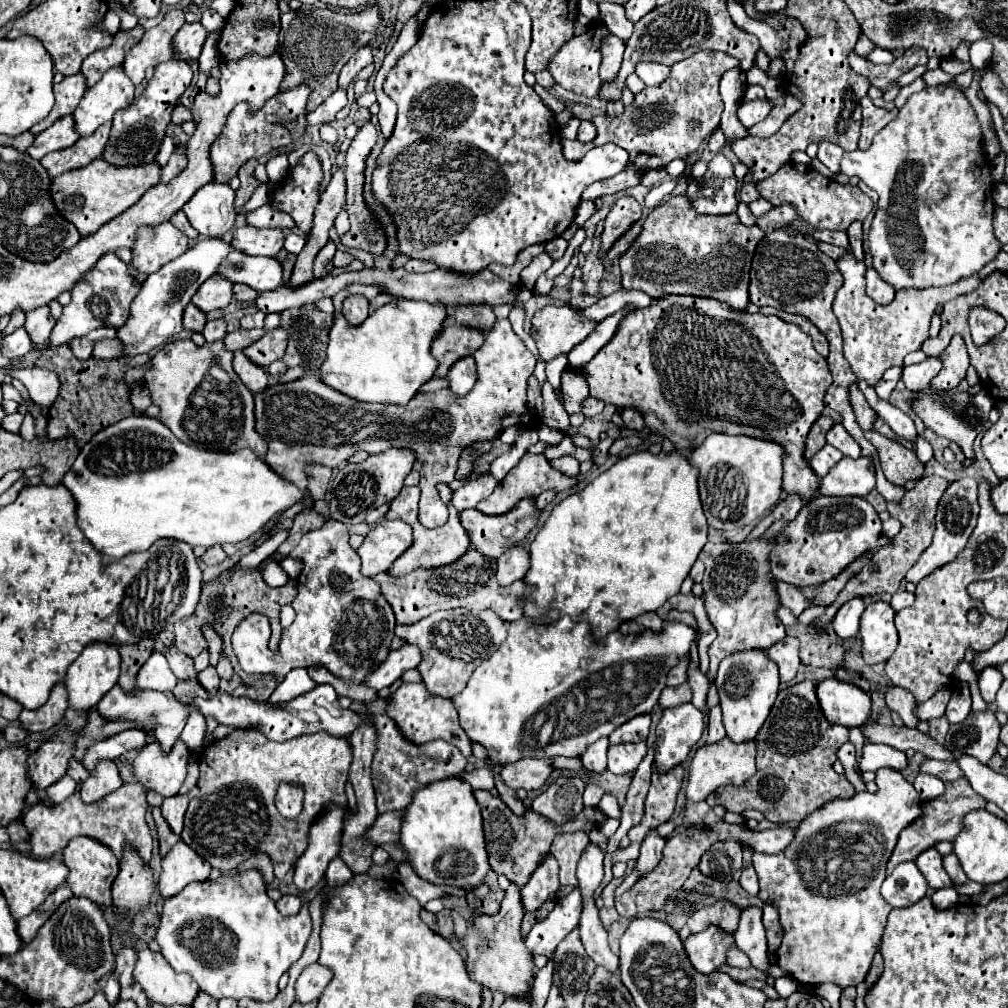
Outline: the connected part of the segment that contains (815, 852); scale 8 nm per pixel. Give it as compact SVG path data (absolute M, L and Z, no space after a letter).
M881 768L877 772L877 778L875 778L879 790L875 794L855 794L851 800L839 800L835 798L833 802L825 802L819 810L807 814L795 828L795 838L793 842L779 854L757 854L753 852L753 868L759 876L759 898L765 902L765 904L771 904L777 908L779 912L779 922L781 922L781 928L783 928L783 942L777 950L777 962L779 966L789 974L793 976L797 982L801 984L807 984L807 986L819 986L823 982L835 982L839 984L841 988L847 988L847 986L857 986L859 982L865 980L867 972L869 972L869 966L873 962L873 956L877 952L877 946L881 942L881 936L883 936L883 930L885 930L885 922L887 922L887 916L891 912L891 906L881 898L881 884L885 880L885 864L897 844L897 838L901 834L903 828L907 828L913 820L917 820L921 816L921 798L917 794L917 790L897 772L897 770L889 770L889 768Z

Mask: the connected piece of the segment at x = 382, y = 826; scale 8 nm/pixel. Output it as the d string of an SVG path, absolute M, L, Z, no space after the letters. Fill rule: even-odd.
M385 812L379 814L373 826L365 832L365 838L373 846L381 846L385 842L397 842L401 830L401 812Z

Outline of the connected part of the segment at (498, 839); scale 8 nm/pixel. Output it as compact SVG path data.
M475 790L475 798L483 812L483 830L485 830L485 848L489 854L489 866L495 874L503 874L509 882L523 888L531 872L543 862L543 858L549 854L549 846L557 834L563 832L591 832L591 828L599 826L605 820L605 814L599 808L583 808L575 818L563 822L561 826L553 824L551 820L543 818L541 814L535 814L533 810L527 810L527 816L515 816L497 796L491 796L487 790Z

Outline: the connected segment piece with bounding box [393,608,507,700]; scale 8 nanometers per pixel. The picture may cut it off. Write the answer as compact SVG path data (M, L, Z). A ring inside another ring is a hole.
M459 608L433 612L415 624L397 624L393 632L407 644L415 644L421 650L423 660L419 662L417 670L425 688L431 694L449 700L453 700L467 686L473 670L481 662L485 662L507 638L505 624L491 610L481 610L475 616L469 616L463 614Z

